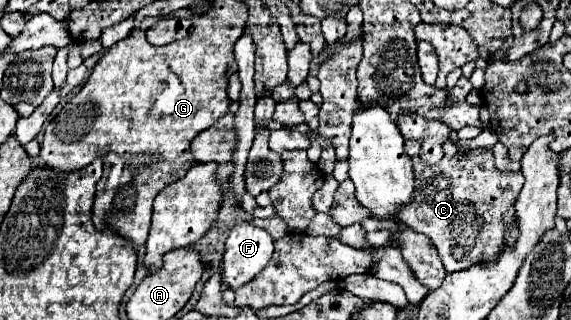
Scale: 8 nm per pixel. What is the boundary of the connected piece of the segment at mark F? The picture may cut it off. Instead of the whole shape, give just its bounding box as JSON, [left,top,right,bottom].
[222,223,274,289]

